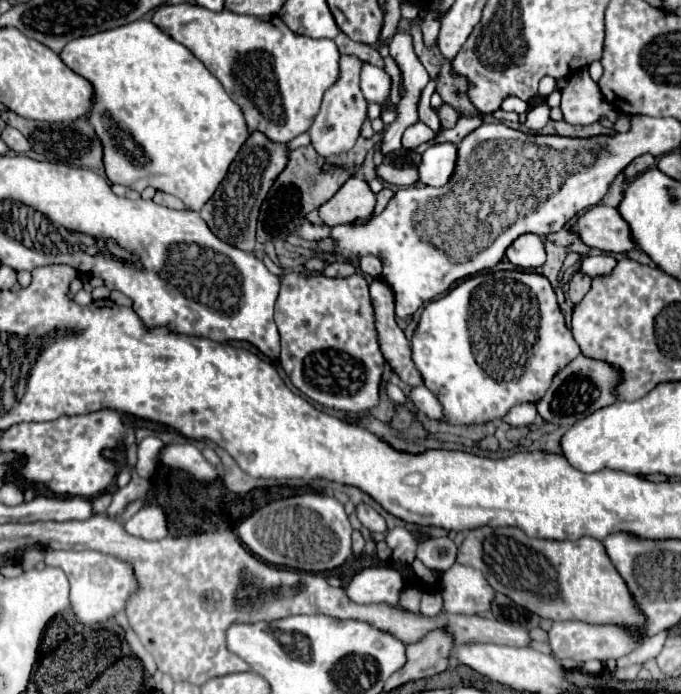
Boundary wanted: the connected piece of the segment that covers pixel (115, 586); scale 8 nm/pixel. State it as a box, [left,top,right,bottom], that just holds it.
[46,551,138,623]

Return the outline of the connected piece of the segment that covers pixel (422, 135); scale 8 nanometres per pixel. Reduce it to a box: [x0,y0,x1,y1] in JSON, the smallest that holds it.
[402,121,434,149]

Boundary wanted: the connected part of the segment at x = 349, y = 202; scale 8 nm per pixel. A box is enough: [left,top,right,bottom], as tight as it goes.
[318,177,376,225]

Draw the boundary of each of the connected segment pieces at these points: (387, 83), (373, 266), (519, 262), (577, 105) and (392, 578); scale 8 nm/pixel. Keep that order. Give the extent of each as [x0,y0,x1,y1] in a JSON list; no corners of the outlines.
[[360,63,392,105],[358,255,382,277],[506,233,546,269],[560,67,618,125],[346,567,402,605]]

